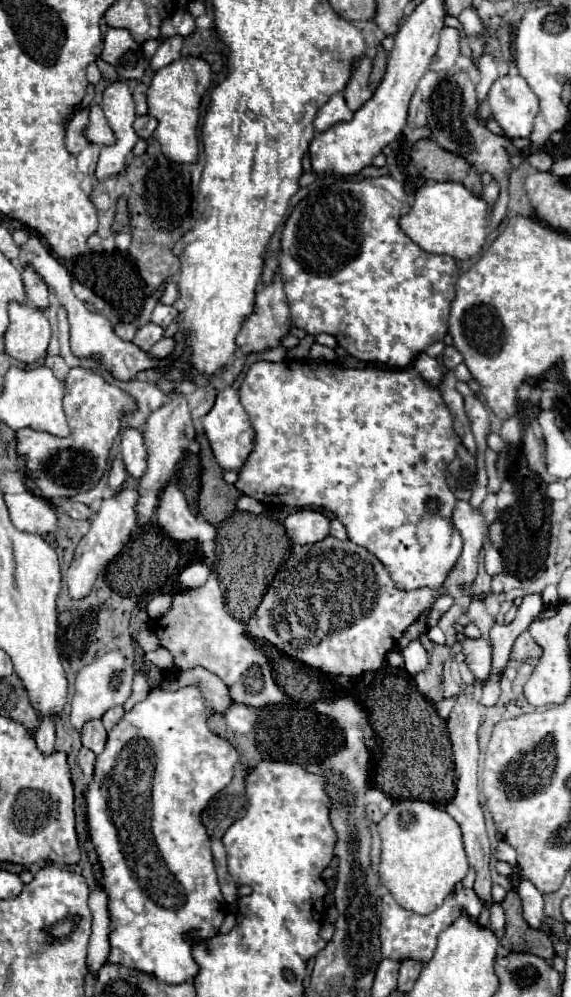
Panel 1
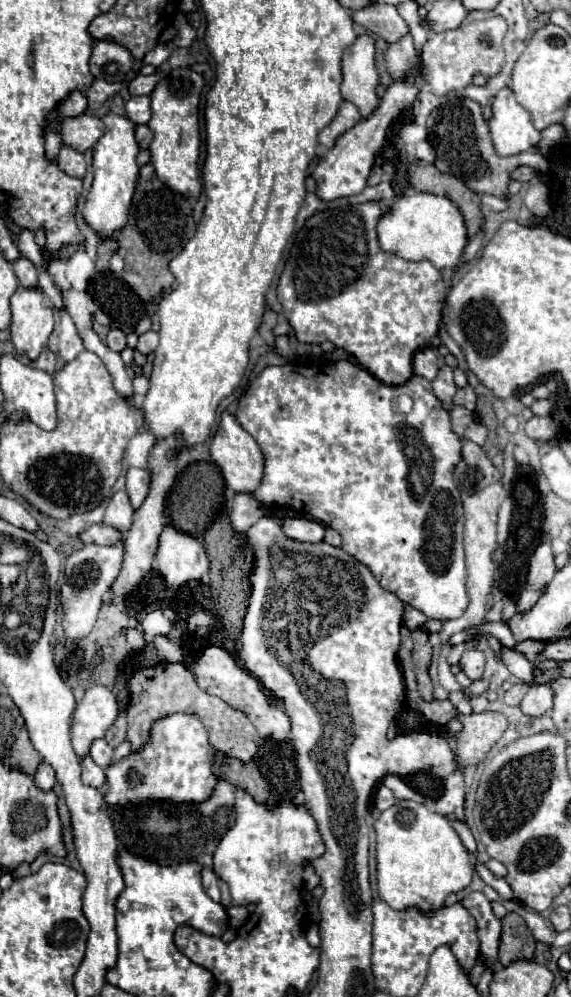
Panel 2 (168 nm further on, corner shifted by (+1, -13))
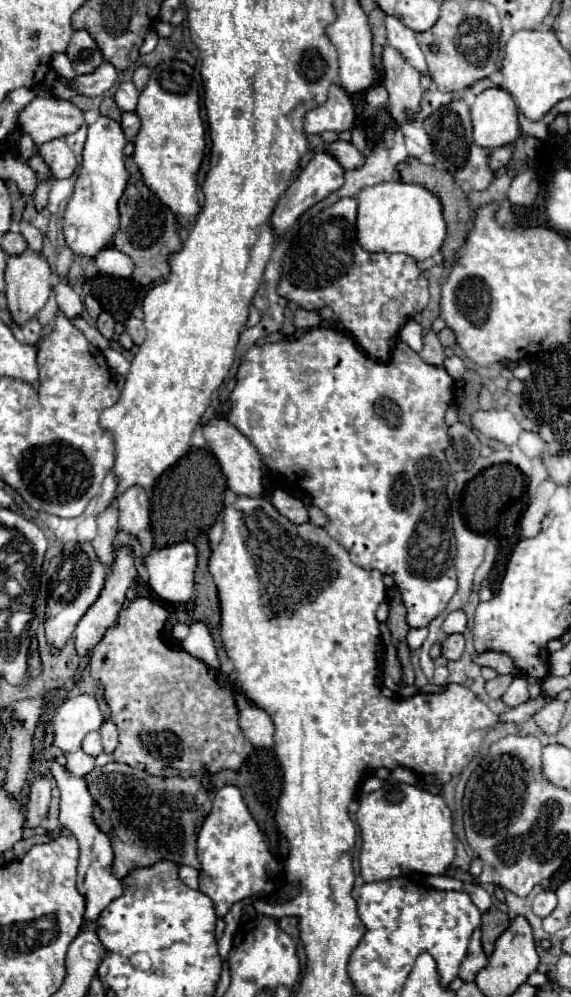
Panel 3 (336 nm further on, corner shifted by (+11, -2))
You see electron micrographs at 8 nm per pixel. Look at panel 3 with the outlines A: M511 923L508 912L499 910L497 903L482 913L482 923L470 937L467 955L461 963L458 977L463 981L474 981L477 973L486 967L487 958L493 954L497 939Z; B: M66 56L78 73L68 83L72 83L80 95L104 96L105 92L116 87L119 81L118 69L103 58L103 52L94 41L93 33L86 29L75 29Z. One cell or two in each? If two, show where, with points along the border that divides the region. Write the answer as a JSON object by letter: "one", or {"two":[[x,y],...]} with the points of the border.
{"A":{"two":[[480,927],[482,951],[486,958]]},"B":{"two":[[106,62],[100,64],[90,73],[78,74]]}}

